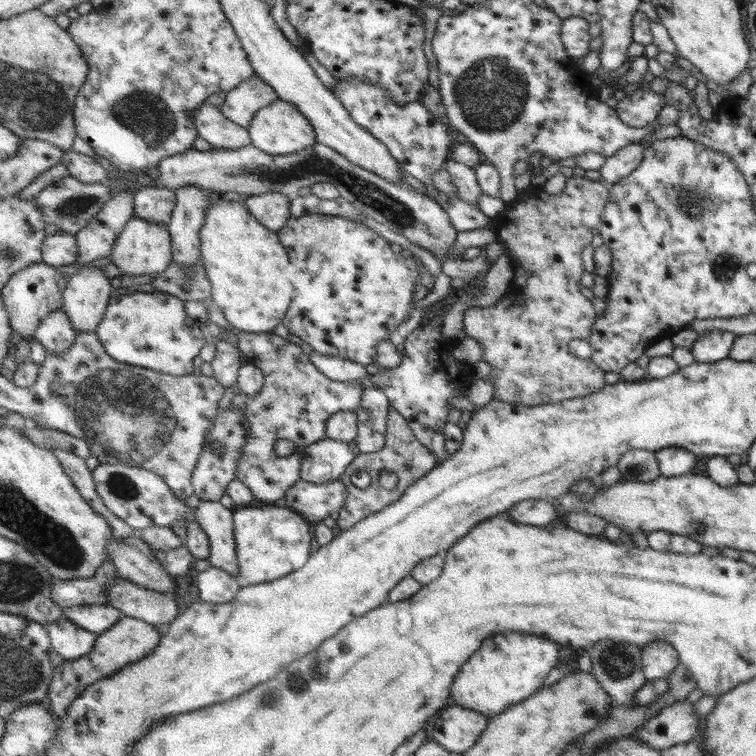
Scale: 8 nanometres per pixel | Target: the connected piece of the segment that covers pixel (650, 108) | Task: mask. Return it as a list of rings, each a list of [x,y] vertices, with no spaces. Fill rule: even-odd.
[[[648,83],[643,84],[636,90],[633,97],[623,98],[617,101],[615,110],[621,122],[631,128],[643,128],[652,122],[661,107],[665,105],[661,94],[649,90]]]

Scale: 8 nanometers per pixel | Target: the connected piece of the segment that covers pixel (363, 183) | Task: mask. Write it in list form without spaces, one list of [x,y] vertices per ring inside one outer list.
[[[316,142],[313,146],[308,146],[293,154],[275,155],[263,152],[263,150],[252,144],[240,149],[210,148],[208,151],[201,151],[193,148],[187,152],[163,159],[157,165],[159,175],[155,178],[156,185],[174,191],[191,185],[203,190],[211,190],[217,197],[237,197],[243,200],[249,196],[273,192],[280,192],[291,198],[297,195],[301,188],[307,188],[307,186],[311,188],[317,183],[329,183],[335,185],[335,188],[339,189],[340,196],[351,202],[359,210],[362,210],[365,215],[384,224],[395,233],[405,236],[410,242],[417,244],[419,247],[428,250],[441,262],[446,260],[450,248],[456,243],[459,231],[453,226],[449,213],[435,199],[422,194],[417,189],[413,189],[413,187],[401,180],[389,182],[386,178],[351,163],[345,156],[320,142]]]

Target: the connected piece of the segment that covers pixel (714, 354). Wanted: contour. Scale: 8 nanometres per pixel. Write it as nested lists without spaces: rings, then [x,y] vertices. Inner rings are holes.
[[[708,330],[696,335],[689,350],[697,363],[713,363],[727,358],[735,335],[727,330]]]

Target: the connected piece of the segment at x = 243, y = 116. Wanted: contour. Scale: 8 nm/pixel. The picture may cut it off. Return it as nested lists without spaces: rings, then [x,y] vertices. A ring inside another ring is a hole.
[[[254,74],[235,90],[228,92],[225,104],[220,109],[229,120],[248,129],[257,112],[271,105],[278,98],[277,91],[268,82]]]

